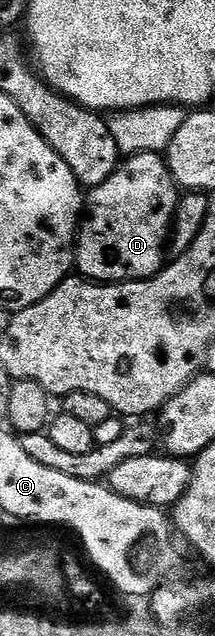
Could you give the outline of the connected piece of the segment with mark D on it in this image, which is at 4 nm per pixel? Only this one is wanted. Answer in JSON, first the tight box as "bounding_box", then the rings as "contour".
{"bounding_box":[75,153,181,282],"contour":[[[160,153],[126,157],[109,179],[86,193],[85,215],[75,245],[78,275],[92,282],[126,282],[149,280],[162,272],[163,252],[165,256],[180,195],[181,189]]]}

